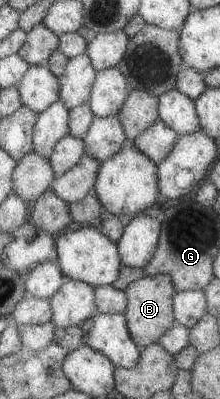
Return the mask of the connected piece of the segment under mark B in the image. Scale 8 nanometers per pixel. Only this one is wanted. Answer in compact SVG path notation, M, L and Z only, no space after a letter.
M156 274L153 276L142 276L132 281L128 287L124 288L125 308L122 315L125 317L125 324L130 339L139 348L144 348L150 344L156 344L158 338L174 324L171 311L171 299L174 289L170 277L166 274Z

